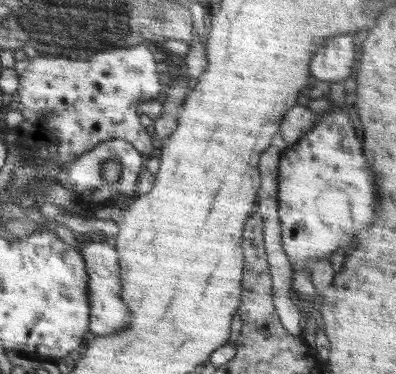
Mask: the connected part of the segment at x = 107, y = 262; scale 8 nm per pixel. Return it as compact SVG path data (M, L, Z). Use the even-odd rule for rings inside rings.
M100 238L90 241L80 240L79 246L81 255L86 264L86 271L89 281L89 291L92 297L92 313L90 319L91 333L95 336L118 333L129 321L131 321L131 311L122 299L122 278L121 265L119 264L119 253L116 246L107 242L102 242Z

